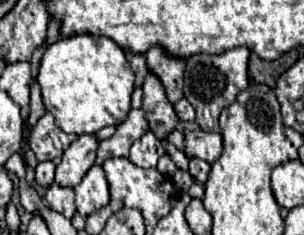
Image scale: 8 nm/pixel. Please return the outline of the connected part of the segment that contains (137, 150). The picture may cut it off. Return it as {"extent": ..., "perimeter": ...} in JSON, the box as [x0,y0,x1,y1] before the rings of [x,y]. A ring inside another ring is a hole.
{"extent":[129,131,165,167],"perimeter":[[[147,131],[143,137],[139,137],[133,145],[131,145],[131,155],[129,161],[135,163],[137,167],[155,167],[159,157],[165,153],[163,143],[151,133]]]}

